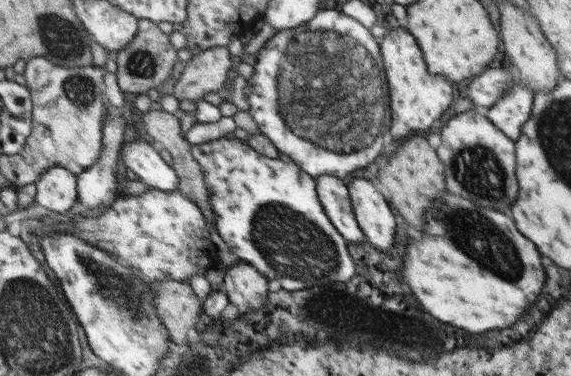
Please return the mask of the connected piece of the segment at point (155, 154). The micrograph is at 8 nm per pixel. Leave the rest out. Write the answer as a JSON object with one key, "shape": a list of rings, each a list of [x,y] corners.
{"shape":[[[140,136],[124,144],[121,156],[124,166],[135,173],[141,182],[163,192],[175,190],[177,175],[161,160],[159,147],[154,143],[148,143]]]}

